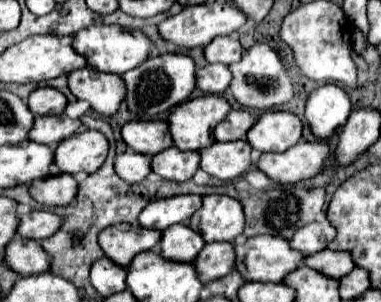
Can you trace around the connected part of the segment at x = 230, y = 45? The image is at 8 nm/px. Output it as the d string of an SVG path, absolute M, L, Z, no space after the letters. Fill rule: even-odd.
M221 36L215 38L207 48L205 48L205 58L207 62L223 62L223 64L235 64L241 60L243 48L239 44L239 40L229 38L229 36Z

